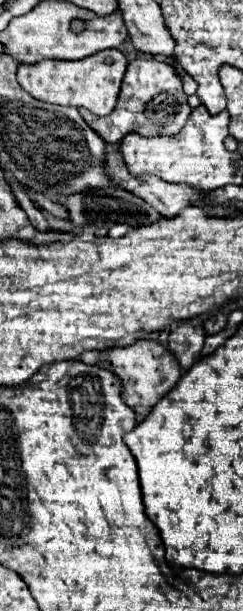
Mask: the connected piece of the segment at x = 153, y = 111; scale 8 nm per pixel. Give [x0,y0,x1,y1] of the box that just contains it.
[79,58,191,144]

